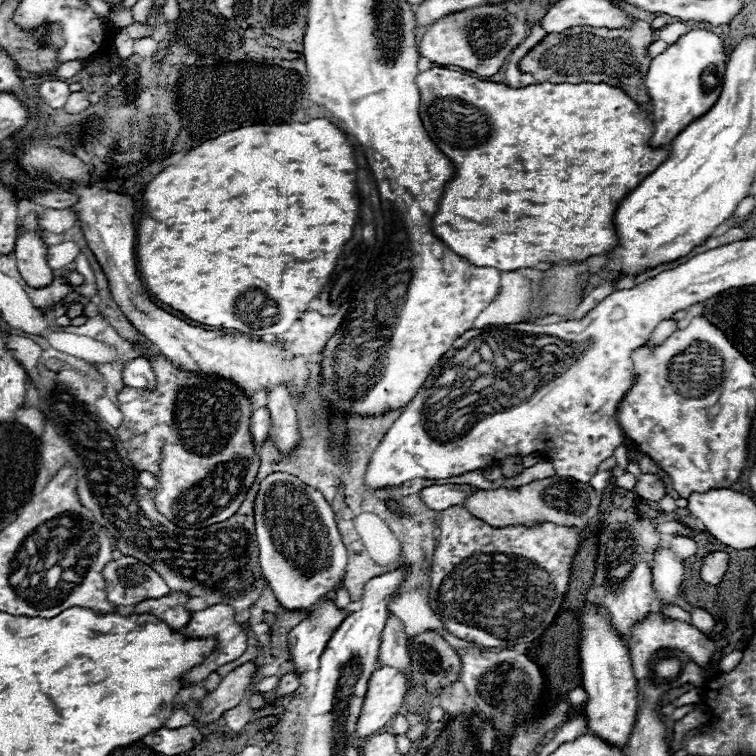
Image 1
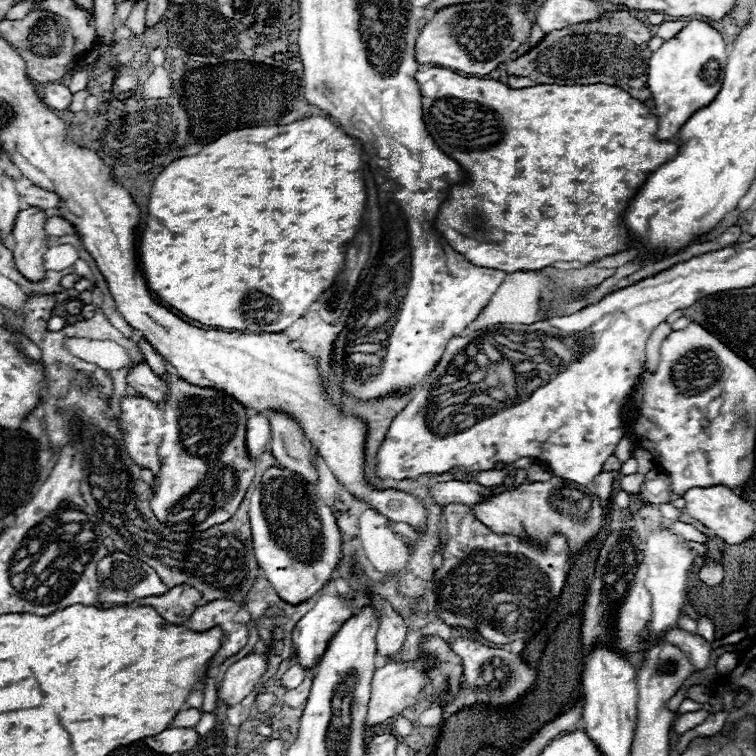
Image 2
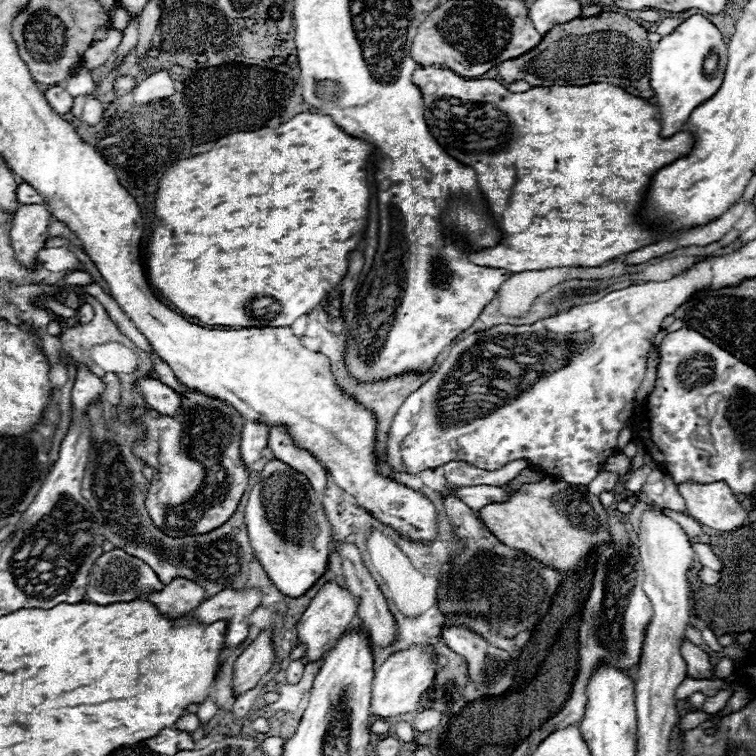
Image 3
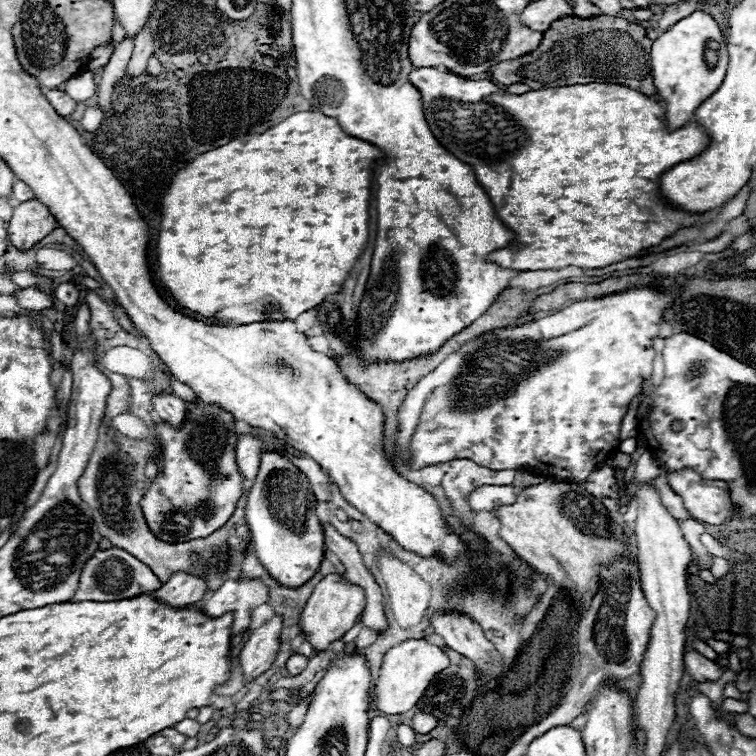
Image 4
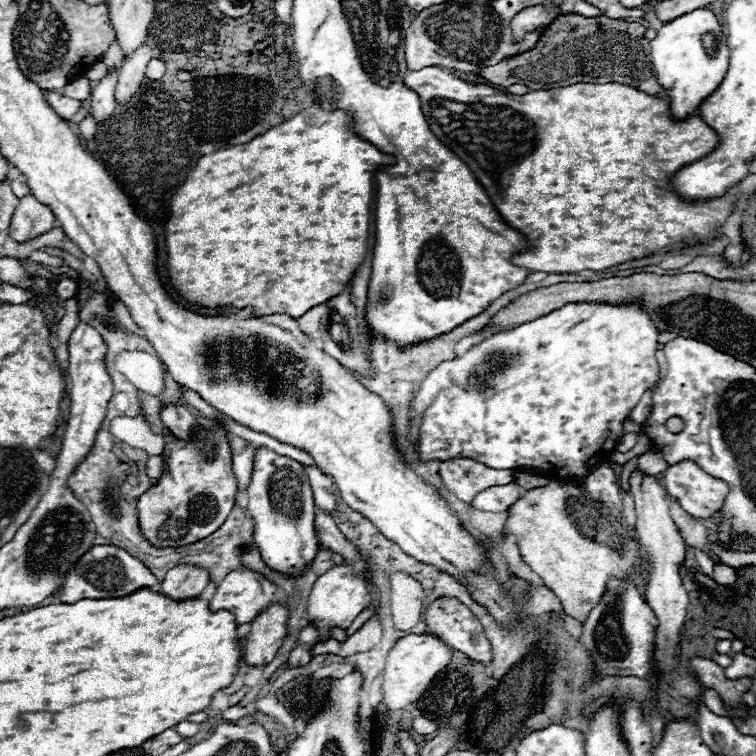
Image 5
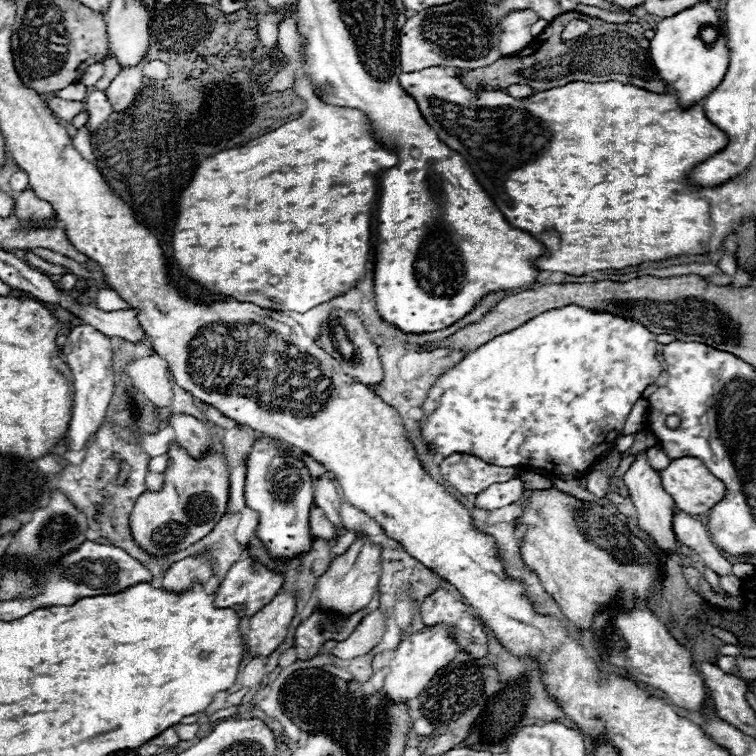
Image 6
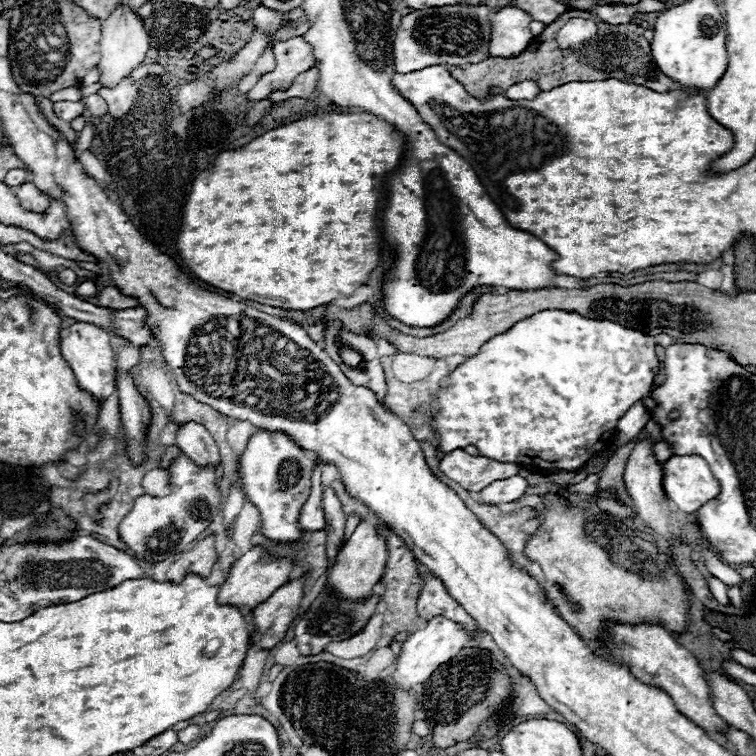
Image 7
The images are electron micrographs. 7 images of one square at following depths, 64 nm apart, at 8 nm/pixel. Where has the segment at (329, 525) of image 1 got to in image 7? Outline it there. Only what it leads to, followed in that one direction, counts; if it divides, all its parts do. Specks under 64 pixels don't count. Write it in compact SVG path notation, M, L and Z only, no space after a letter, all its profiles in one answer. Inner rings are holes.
M258 430L246 444L246 450L242 454L242 490L262 516L260 532L276 542L276 544L292 544L302 538L300 528L300 510L304 502L310 496L312 482L282 482L282 480L300 480L308 478L312 474L314 460L312 456L298 448L286 434L282 432L264 432Z

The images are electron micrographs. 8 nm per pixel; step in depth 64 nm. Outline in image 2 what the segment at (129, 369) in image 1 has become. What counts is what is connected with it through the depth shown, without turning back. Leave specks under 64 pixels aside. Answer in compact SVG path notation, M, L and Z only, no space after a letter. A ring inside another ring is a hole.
M138 362L128 370L128 388L136 394L142 394L150 398L152 402L160 402L166 396L166 386L164 382L152 372L152 368L146 362Z

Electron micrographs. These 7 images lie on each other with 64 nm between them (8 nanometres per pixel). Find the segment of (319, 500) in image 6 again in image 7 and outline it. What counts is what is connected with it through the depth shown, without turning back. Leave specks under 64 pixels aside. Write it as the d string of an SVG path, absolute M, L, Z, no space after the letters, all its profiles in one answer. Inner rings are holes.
M330 486L322 490L322 508L326 514L326 522L328 522L328 544L326 544L328 566L332 566L336 560L336 554L338 554L338 546L344 536L346 516L342 512L342 504L340 504L336 492Z

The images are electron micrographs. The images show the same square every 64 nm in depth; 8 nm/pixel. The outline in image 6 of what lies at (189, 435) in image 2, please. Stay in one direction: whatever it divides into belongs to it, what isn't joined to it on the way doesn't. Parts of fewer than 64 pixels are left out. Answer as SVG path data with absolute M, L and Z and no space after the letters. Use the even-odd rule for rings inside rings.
M172 442L168 448L168 456L170 458L168 468L164 472L166 480L162 490L144 492L136 500L130 518L134 540L154 556L180 552L210 534L226 514L230 494L228 462L224 454L216 448L210 448L200 460L196 460L184 448L180 448L180 444Z

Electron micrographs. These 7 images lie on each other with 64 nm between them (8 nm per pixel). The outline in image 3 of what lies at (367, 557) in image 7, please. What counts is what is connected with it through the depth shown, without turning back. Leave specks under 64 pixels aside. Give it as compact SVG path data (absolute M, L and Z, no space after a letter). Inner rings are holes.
M326 582L320 588L320 592L312 598L310 606L306 608L306 612L302 614L302 618L296 624L296 642L306 646L304 664L320 660L336 644L336 640L344 634L344 630L356 620L356 608L358 608L356 598L348 590L340 588L338 584Z

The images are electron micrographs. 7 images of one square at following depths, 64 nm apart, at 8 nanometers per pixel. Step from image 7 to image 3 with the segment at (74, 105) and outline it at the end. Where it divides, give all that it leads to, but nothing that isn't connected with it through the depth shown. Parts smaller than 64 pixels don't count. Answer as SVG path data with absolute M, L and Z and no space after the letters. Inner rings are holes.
M50 86L44 92L44 98L48 100L48 104L58 112L58 114L66 114L72 108L72 96L62 88L62 86Z

